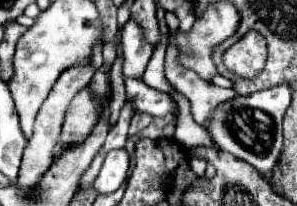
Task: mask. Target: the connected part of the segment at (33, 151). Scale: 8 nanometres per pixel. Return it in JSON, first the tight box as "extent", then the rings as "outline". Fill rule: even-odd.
{"extent":[17,50,103,190],"outline":[[[99,50],[99,52],[95,52],[95,60],[91,60],[91,64],[87,68],[69,68],[55,82],[53,90],[49,92],[47,100],[43,102],[43,106],[41,106],[37,118],[35,118],[33,138],[27,142],[27,148],[25,148],[25,154],[23,154],[23,168],[19,172],[19,180],[17,180],[23,190],[35,186],[41,180],[43,172],[47,172],[47,168],[51,166],[51,148],[55,148],[55,138],[59,138],[59,128],[63,124],[63,116],[65,116],[65,110],[67,110],[67,104],[71,102],[75,92],[79,92],[79,88],[83,88],[83,84],[91,82],[93,74],[101,68],[101,64],[103,64],[103,58],[101,58],[101,50]]]}

